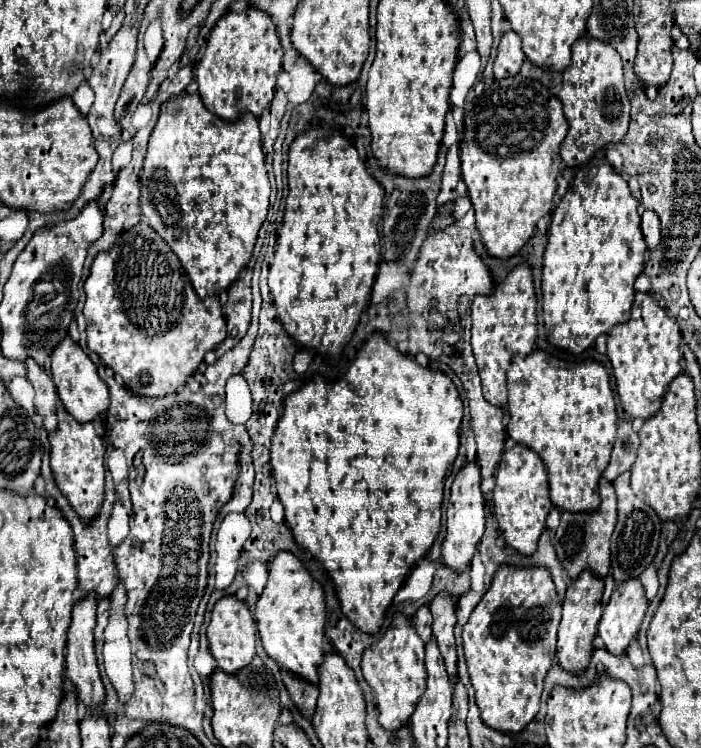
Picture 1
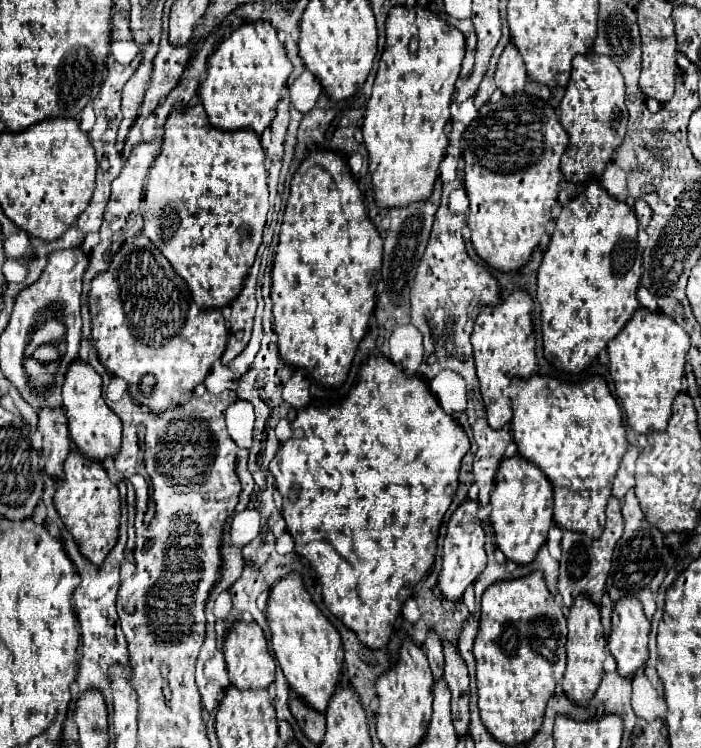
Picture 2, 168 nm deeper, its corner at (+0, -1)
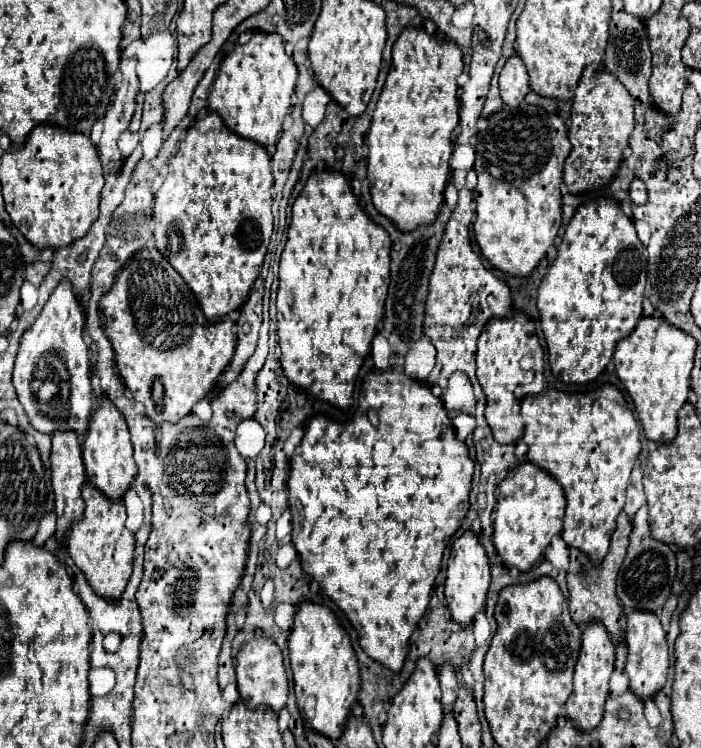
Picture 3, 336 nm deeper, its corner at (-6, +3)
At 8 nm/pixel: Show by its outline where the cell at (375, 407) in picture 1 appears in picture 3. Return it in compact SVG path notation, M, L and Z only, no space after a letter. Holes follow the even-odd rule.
M387 369L387 371L373 370L368 373L363 380L362 391L363 399L368 402L369 409L379 411L379 419L381 419L379 431L373 429L373 425L369 423L365 413L357 413L357 421L349 421L343 425L319 415L307 423L305 435L303 435L299 447L295 449L295 455L291 459L291 469L289 469L289 481L287 481L289 507L291 507L291 515L293 515L293 519L291 519L293 521L293 545L299 551L303 571L321 585L323 593L331 601L337 603L337 607L345 613L347 621L355 627L355 631L359 635L359 645L363 647L363 651L373 661L379 661L379 663L387 665L387 669L399 673L399 669L405 663L407 651L409 651L409 637L417 629L419 621L423 619L423 615L429 609L431 589L441 571L445 547L447 547L449 539L455 535L455 531L461 527L461 521L465 519L465 515L469 511L473 461L469 459L467 445L455 437L453 425L443 407L443 401L431 393L431 387L409 379L405 373L395 373L395 371Z

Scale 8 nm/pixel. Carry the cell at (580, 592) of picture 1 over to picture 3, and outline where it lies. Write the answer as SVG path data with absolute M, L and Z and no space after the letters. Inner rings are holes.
M591 623L583 631L583 643L581 653L575 665L575 679L573 679L573 695L565 703L565 717L571 717L575 721L575 727L581 727L585 731L593 731L601 717L603 717L603 705L609 697L609 679L615 669L615 645L611 643L607 631L599 623Z

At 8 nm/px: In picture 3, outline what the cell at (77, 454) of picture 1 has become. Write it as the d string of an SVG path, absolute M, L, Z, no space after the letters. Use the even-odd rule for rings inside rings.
M89 483L83 485L83 501L85 501L85 517L83 521L73 525L67 541L67 551L75 561L75 565L83 571L91 589L99 597L119 601L133 573L133 551L135 551L135 537L125 527L127 519L125 505L123 501L115 503L107 499L101 491L97 491Z

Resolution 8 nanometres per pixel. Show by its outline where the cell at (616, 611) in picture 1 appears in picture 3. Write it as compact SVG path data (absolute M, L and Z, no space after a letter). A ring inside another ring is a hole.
M635 611L627 617L627 647L629 647L629 655L627 655L625 673L629 675L629 687L641 701L653 699L663 689L669 669L667 639L659 623L659 617L655 613Z

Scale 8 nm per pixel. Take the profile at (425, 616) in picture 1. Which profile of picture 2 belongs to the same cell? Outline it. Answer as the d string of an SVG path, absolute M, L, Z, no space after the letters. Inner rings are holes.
M427 633L425 637L425 645L423 645L423 651L429 659L429 665L431 665L431 671L433 671L433 677L439 679L443 675L443 649L441 649L441 641L437 637L437 633Z

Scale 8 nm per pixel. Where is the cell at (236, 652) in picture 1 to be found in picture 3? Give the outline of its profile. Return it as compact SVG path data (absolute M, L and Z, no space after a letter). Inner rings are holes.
M253 637L247 645L243 645L243 649L237 655L237 687L239 687L243 703L249 709L257 709L257 707L265 705L271 711L279 713L285 707L287 695L289 695L287 673L285 673L285 665L283 665L283 655L271 639Z

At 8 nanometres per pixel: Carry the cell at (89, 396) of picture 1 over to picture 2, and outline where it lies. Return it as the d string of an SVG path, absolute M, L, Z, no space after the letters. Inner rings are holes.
M77 359L69 365L63 381L63 407L69 419L69 433L79 451L99 461L107 455L115 455L121 447L121 419L103 401L101 387L101 377L89 363Z

